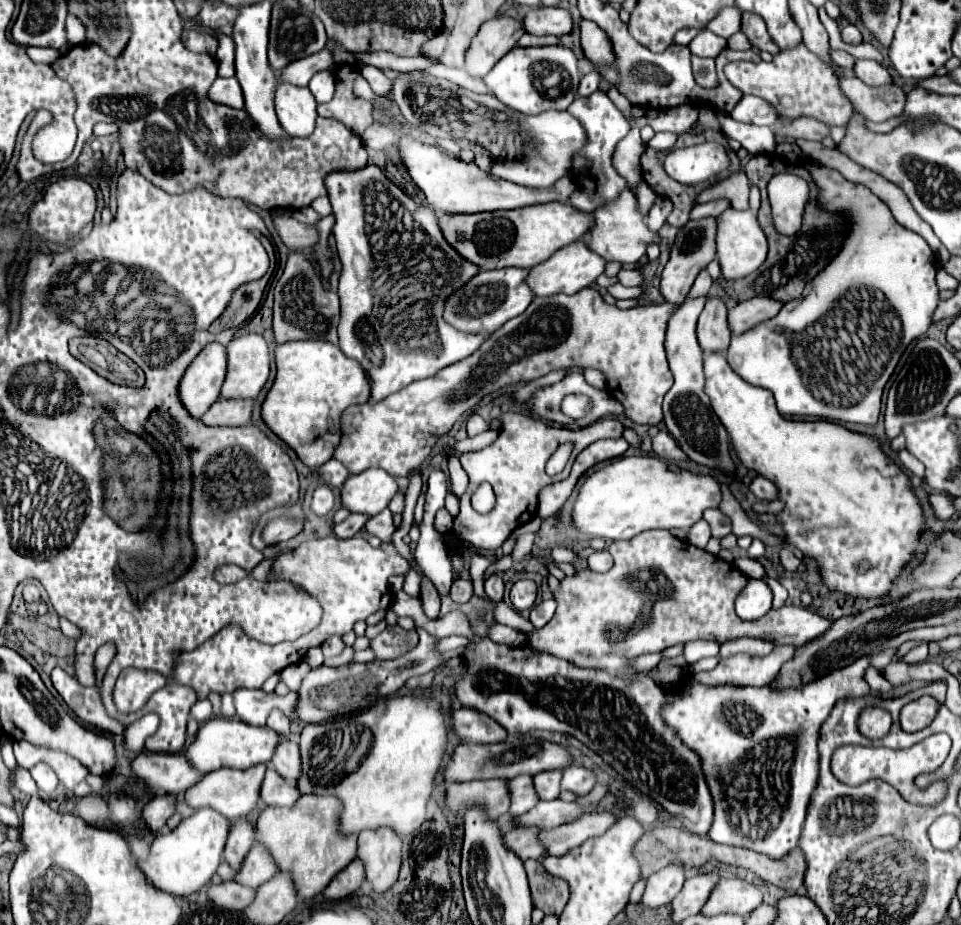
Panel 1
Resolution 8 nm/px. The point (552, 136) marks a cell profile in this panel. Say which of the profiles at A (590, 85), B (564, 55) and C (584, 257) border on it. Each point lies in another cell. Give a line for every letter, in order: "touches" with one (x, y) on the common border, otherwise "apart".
A: apart
B: touches (548, 110)
C: apart

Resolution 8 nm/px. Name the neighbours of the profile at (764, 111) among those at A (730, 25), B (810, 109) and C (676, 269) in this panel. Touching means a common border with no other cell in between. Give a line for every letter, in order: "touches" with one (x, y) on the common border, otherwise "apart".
A: apart
B: touches (765, 101)
C: apart

